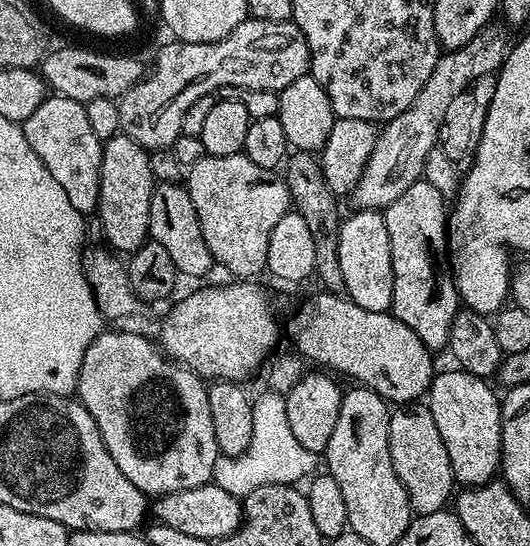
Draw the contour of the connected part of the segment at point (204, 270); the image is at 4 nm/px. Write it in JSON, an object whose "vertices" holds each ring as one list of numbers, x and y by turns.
{"vertices":[[157,181,154,184,149,212,149,237,167,250,167,256,171,263,175,263,182,278,205,277,215,269,207,239,203,239,203,231,199,227,199,215,195,215,195,203,191,203,191,195,184,184,175,181]]}

